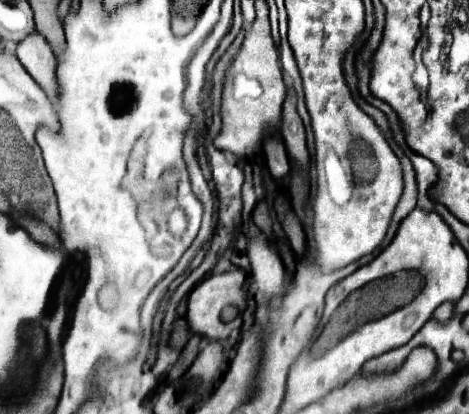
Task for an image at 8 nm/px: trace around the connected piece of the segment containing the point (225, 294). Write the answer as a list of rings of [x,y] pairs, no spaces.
[[[236,268],[236,270],[230,270],[230,272],[222,272],[222,274],[210,274],[206,280],[202,280],[192,292],[190,292],[190,298],[188,298],[188,322],[190,322],[190,328],[194,332],[198,332],[200,336],[208,338],[208,340],[226,340],[230,336],[230,332],[234,328],[240,328],[240,320],[236,322],[230,322],[230,324],[222,324],[220,320],[220,312],[224,306],[230,306],[230,304],[238,304],[246,308],[246,300],[248,300],[248,290],[244,288],[244,280],[246,280],[246,272]]]

